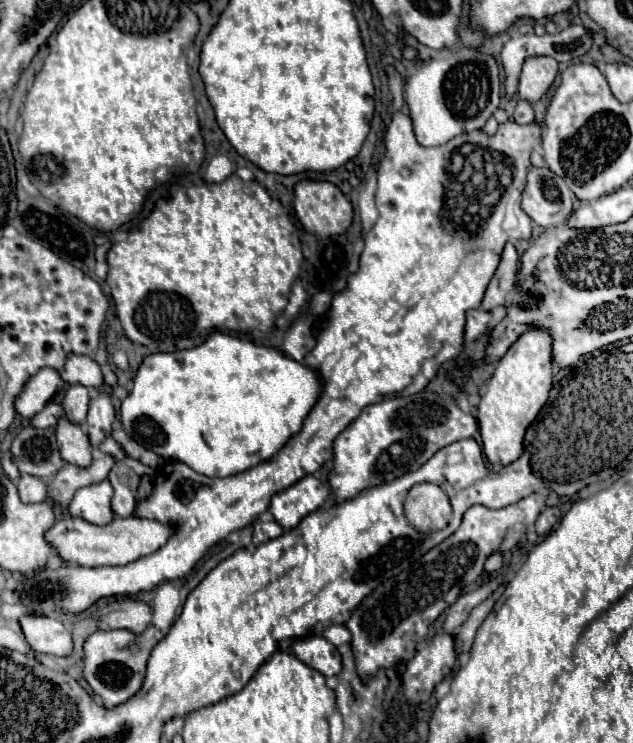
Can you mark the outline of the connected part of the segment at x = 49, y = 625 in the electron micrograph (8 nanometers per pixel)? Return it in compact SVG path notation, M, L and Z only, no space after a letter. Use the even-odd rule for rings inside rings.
M25 614L21 618L21 628L35 652L45 652L53 656L69 656L73 652L71 632L55 616Z

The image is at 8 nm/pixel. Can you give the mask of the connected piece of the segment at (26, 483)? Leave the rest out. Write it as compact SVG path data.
M21 474L19 482L17 482L17 488L19 488L21 500L27 502L27 504L47 500L47 482L41 480L41 478L35 478L35 476L29 476L29 474Z

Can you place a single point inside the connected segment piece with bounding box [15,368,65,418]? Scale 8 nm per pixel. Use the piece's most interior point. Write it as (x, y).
(39, 389)

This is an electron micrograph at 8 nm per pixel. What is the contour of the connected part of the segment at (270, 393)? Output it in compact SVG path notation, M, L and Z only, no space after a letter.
M213 332L205 342L189 350L145 356L133 382L133 390L121 404L123 430L157 456L181 460L209 478L233 476L261 460L269 460L269 456L281 450L281 446L301 430L305 416L321 392L315 370L273 348L257 346L251 340L223 332Z

